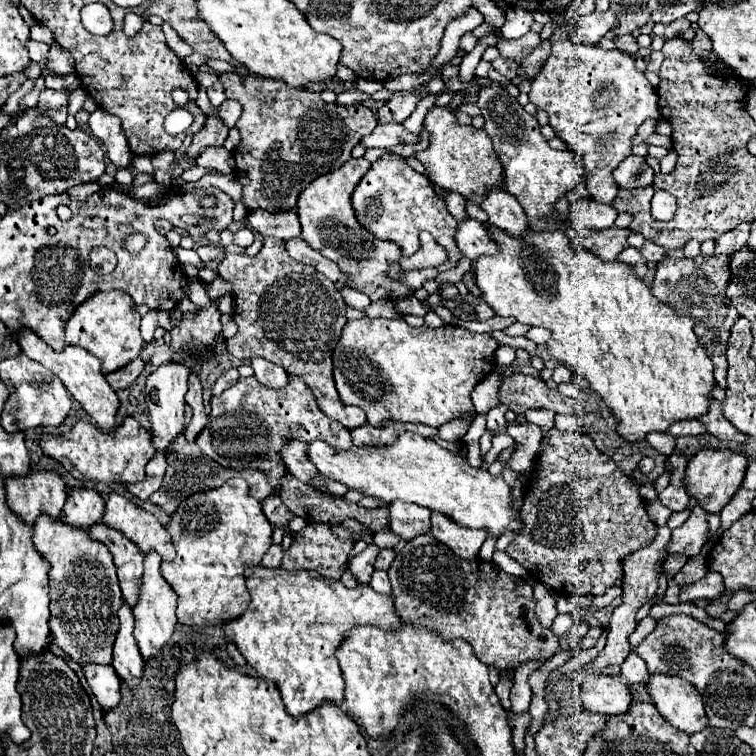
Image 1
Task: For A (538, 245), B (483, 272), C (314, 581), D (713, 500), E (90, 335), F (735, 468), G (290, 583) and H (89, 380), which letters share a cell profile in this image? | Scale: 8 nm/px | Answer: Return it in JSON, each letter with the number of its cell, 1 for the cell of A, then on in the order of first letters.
{"A":1,"B":1,"C":2,"D":3,"E":4,"F":3,"G":2,"H":5}

